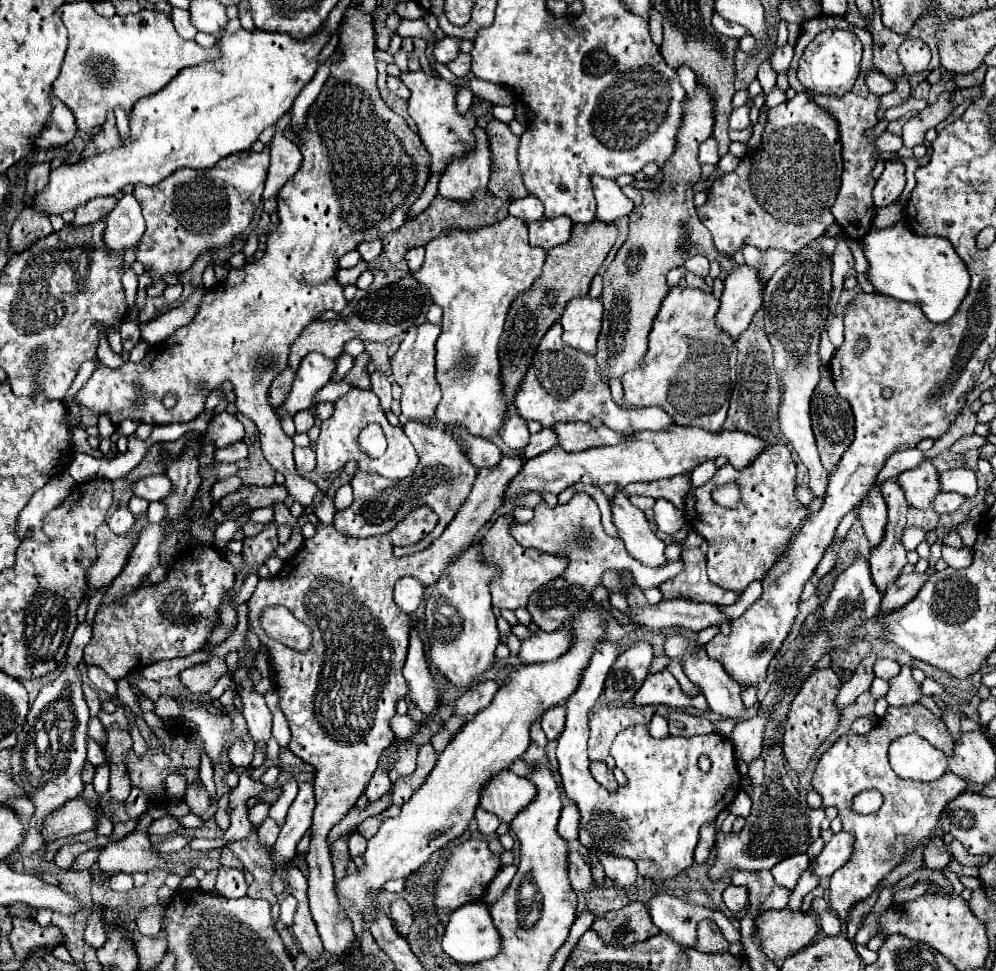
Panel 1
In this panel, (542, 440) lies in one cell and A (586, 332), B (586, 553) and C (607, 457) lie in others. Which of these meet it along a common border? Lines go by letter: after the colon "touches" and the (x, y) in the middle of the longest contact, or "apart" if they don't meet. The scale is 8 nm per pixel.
A: apart
B: apart
C: touches (540, 453)

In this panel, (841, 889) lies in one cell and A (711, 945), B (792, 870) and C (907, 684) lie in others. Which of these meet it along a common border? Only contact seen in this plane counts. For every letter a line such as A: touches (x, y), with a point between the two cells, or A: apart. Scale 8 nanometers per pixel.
A: apart
B: apart
C: touches (904, 705)

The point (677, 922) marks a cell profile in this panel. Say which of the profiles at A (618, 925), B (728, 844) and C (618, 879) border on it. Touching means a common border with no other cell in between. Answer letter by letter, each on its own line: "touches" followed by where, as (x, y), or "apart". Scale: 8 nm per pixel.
A: touches (651, 918)
B: apart
C: apart

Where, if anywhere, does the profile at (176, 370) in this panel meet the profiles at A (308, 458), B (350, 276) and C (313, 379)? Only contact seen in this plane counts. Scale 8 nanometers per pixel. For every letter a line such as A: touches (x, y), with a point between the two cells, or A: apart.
A: touches (294, 463)
B: touches (336, 279)
C: touches (276, 415)

